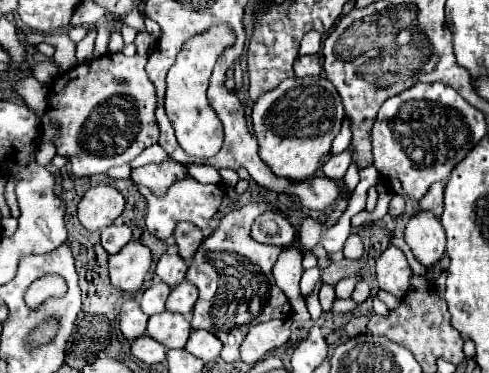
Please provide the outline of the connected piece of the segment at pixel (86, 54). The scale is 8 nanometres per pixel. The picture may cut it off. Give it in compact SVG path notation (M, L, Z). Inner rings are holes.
M89 28L87 36L77 44L77 60L79 62L85 62L85 60L91 60L93 58L93 44L95 44L95 28Z

